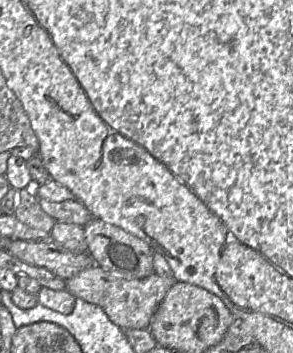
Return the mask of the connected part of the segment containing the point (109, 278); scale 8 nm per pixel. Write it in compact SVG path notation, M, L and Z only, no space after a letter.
M93 263L88 268L80 271L78 274L68 279L66 281L66 290L68 290L76 298L81 298L86 302L100 306L107 314L109 319L123 330L147 329L150 326L150 323L159 304L162 302L167 292L175 282L178 281L176 281L176 279L174 278L173 272L171 278L165 278L156 273L153 273L148 277L142 279L126 279L124 277L111 273Z

